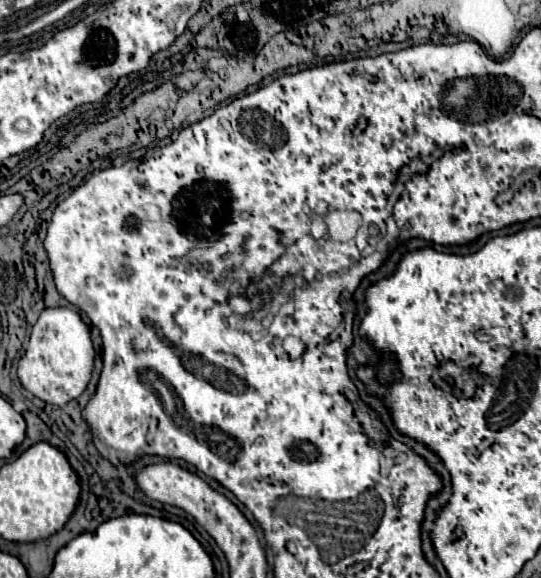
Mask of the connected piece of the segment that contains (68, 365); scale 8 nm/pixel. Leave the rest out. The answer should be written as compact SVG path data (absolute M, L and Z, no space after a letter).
M57 306L45 308L39 320L35 322L17 374L21 384L37 398L47 404L65 406L67 402L79 398L85 392L93 374L93 364L95 348L87 324L81 320L79 312L65 306Z

